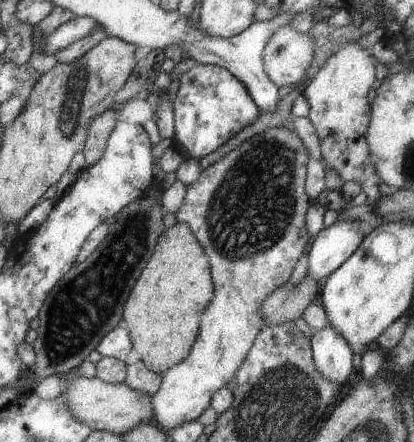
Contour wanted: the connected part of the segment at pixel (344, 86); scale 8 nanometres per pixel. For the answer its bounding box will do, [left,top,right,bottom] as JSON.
[302,41,379,206]

